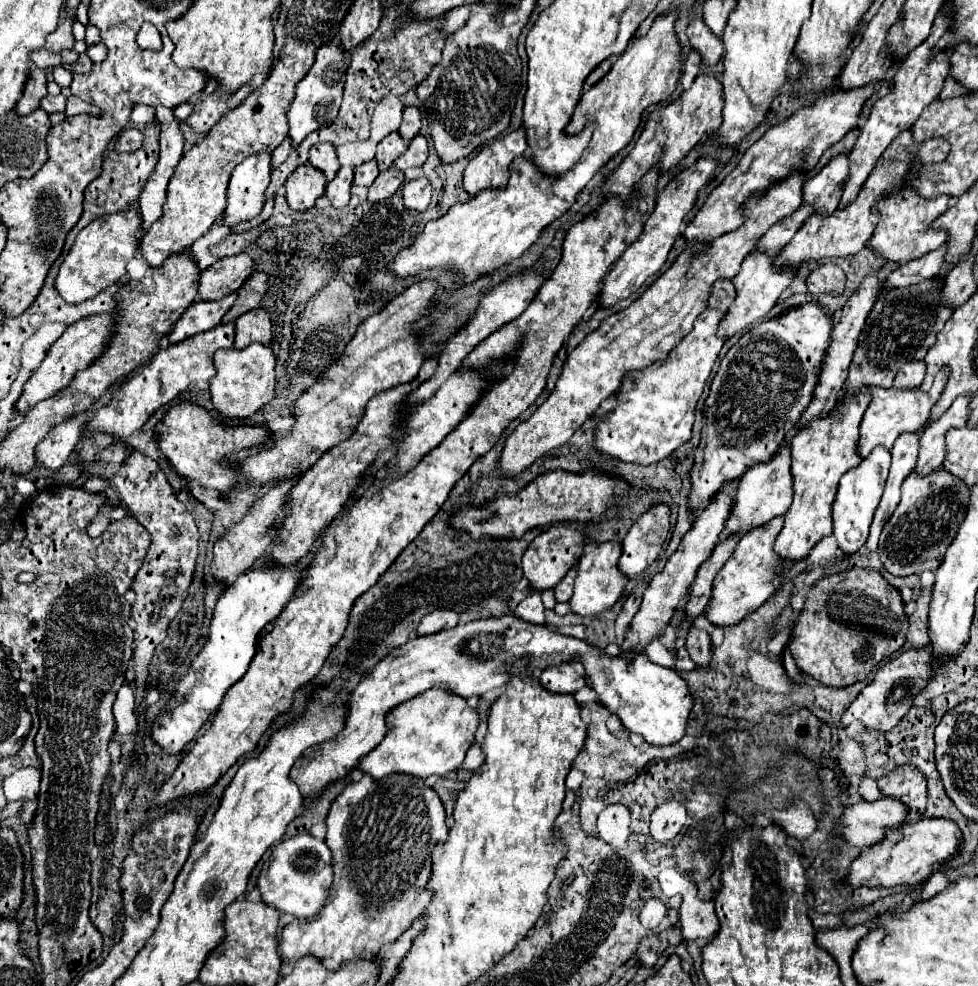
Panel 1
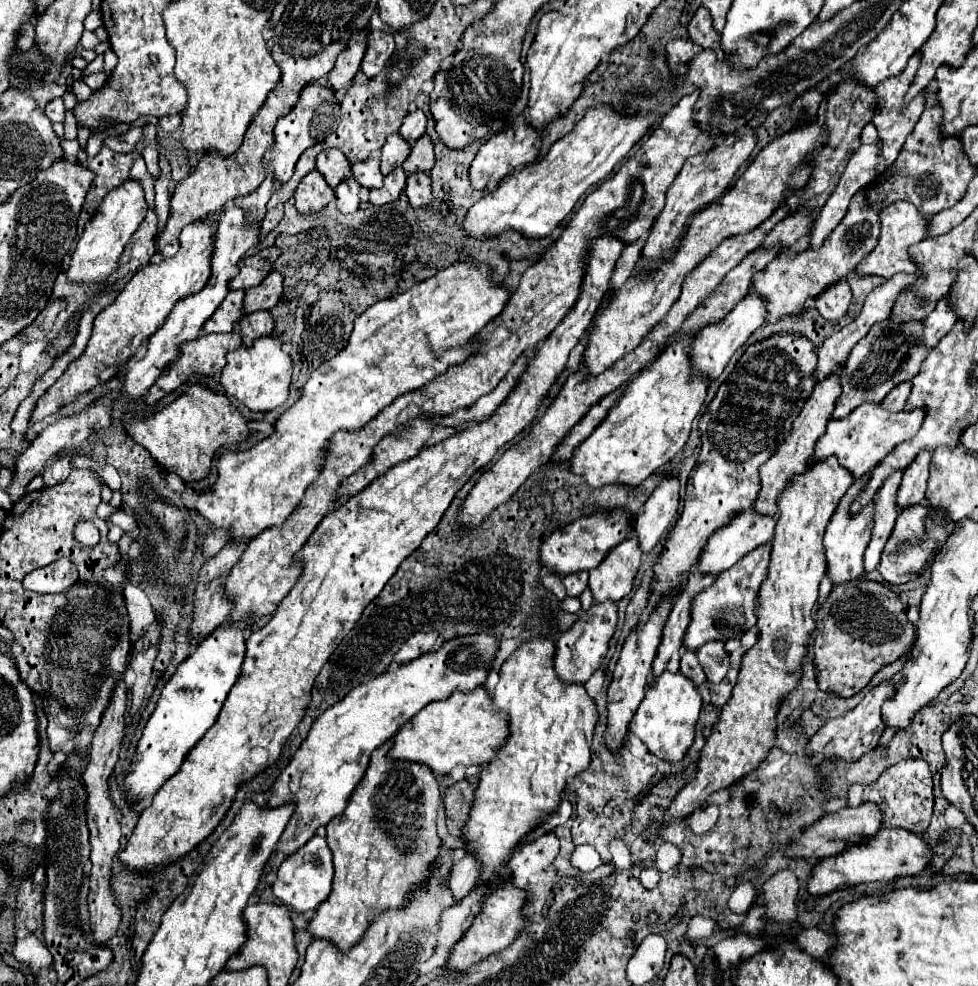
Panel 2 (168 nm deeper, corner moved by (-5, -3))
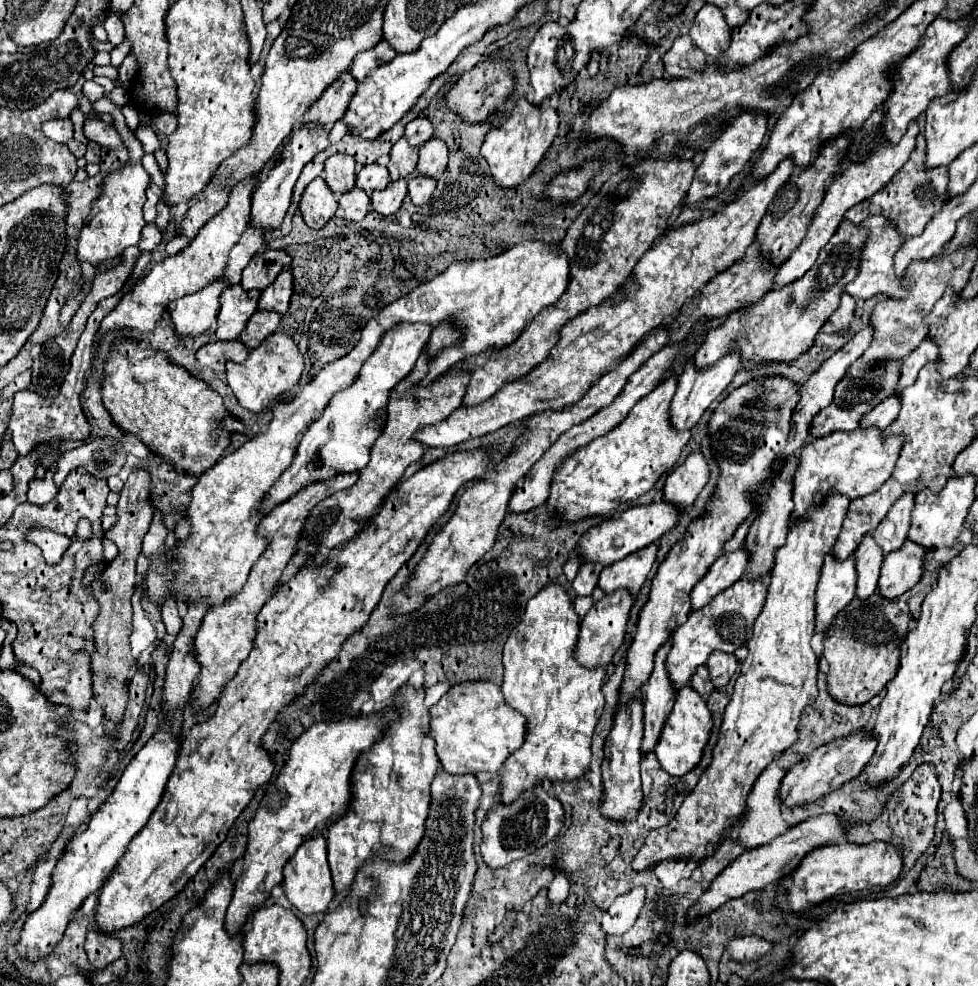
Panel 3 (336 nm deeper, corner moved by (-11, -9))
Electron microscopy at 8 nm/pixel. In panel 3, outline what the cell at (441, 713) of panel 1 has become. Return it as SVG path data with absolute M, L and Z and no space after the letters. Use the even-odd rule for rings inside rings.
M465 681L457 683L447 691L431 709L431 737L435 739L435 749L439 763L443 771L447 773L497 773L505 759L523 745L525 731L527 731L527 717L523 717L519 711L511 709L501 693L501 687L491 681Z

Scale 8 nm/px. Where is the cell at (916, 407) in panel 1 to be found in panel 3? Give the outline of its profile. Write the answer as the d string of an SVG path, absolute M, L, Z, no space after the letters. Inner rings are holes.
M855 429L851 433L831 433L829 437L811 439L799 457L799 465L793 477L793 511L791 519L807 519L807 511L815 505L821 505L823 499L831 493L847 495L857 499L869 493L875 493L887 477L891 477L895 461L903 439L883 437L879 429Z

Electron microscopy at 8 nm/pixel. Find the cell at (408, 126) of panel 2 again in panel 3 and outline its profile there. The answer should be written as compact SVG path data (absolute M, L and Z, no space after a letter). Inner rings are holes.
M423 115L415 117L413 121L407 123L407 127L405 127L405 137L407 137L407 141L409 141L411 145L415 145L415 147L423 145L425 141L429 141L429 139L433 137L433 125L431 125L431 121L429 121L427 117L423 117Z

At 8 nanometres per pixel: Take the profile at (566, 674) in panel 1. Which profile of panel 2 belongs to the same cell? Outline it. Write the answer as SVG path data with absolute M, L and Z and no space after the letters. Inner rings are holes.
M593 603L587 611L585 619L579 619L567 633L563 633L557 641L557 651L553 657L555 673L561 681L569 685L583 685L589 677L601 667L603 657L607 655L607 643L613 637L617 627L617 605L615 603Z

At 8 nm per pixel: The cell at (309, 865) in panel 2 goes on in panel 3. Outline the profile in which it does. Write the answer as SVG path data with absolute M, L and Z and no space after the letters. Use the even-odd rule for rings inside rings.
M323 835L307 839L297 851L291 861L287 861L283 869L283 887L289 903L297 907L305 915L315 915L315 913L325 913L331 907L331 901L335 897L335 887L327 863L327 841Z

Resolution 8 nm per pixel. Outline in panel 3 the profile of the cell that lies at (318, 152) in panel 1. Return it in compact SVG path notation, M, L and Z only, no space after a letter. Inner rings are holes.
M331 155L325 161L325 181L335 195L343 195L355 187L355 159L351 155Z

